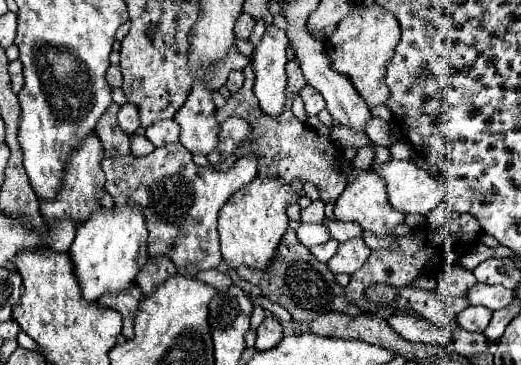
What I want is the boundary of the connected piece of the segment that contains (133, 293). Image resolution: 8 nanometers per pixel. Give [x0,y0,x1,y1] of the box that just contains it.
[101,284,143,338]

